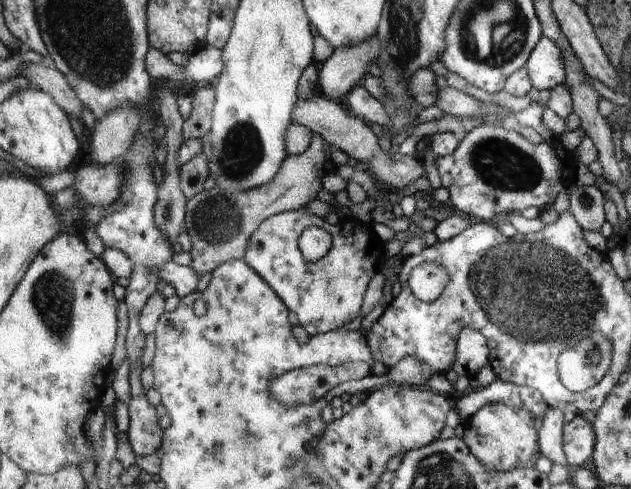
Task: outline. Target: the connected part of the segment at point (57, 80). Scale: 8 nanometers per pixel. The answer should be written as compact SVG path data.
M31 63L23 69L21 75L44 91L51 93L62 109L65 109L70 115L76 115L83 122L85 103L78 97L74 86L60 69L55 66L46 66L44 63Z

